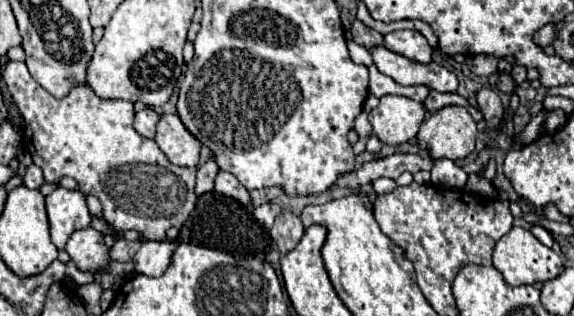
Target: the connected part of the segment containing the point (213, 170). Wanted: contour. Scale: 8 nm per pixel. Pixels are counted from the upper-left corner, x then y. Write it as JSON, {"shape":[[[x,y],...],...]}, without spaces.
{"shape":[[[213,157],[203,167],[199,167],[199,171],[197,171],[197,187],[195,187],[197,195],[203,195],[203,193],[213,189],[213,181],[215,181],[217,171],[219,171],[219,167],[217,167]]]}

